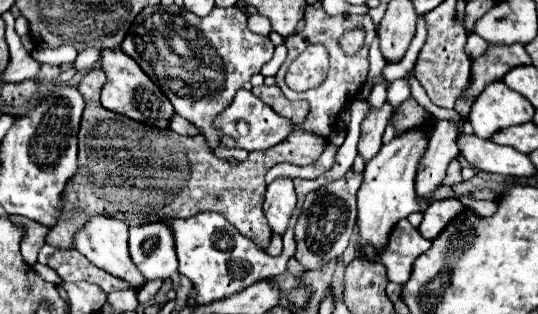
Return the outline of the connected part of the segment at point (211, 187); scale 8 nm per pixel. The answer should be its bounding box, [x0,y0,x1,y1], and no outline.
[45,68,327,250]

